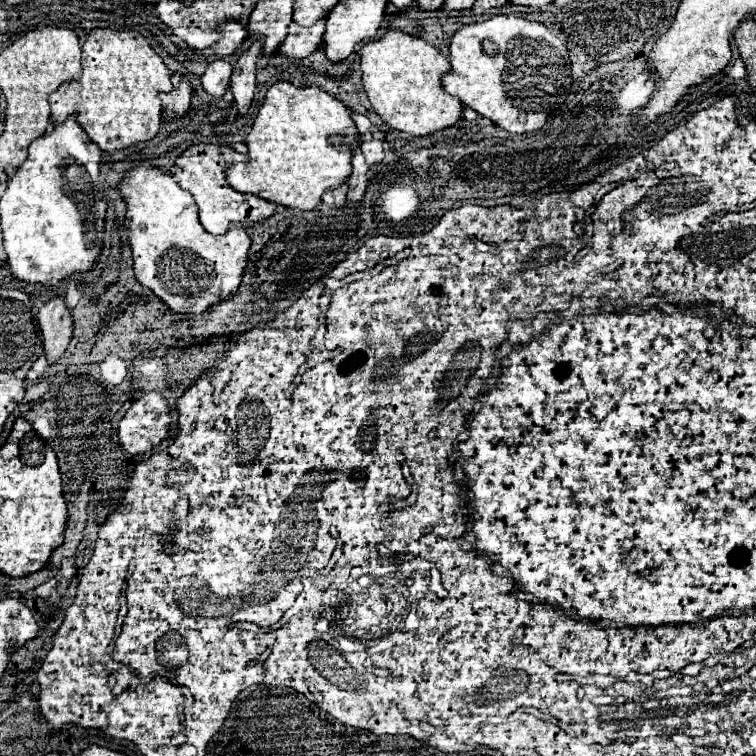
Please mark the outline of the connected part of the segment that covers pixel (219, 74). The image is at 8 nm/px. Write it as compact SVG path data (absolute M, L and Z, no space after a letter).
M213 60L205 74L201 76L201 84L203 88L211 94L211 96L223 96L227 86L229 86L229 78L231 78L231 62L227 60Z

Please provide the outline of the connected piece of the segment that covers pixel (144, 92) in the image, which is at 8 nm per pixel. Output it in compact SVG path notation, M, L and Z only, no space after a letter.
M93 28L83 44L83 72L79 80L67 80L51 96L51 122L59 124L69 114L77 114L77 122L91 136L91 140L105 152L115 152L125 146L153 138L161 126L161 92L171 92L171 72L163 58L151 48L149 40L137 30Z

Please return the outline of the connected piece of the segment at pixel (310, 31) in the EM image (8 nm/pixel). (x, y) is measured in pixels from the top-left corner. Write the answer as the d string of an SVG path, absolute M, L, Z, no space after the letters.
M325 18L317 20L311 28L301 28L299 24L289 24L289 34L279 46L279 52L287 58L305 58L309 56L321 42L325 32Z

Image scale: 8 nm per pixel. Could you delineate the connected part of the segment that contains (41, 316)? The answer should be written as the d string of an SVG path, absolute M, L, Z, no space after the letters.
M55 296L43 304L43 308L37 314L37 320L43 336L45 356L49 364L53 364L69 346L69 340L73 334L73 314L67 308L65 298Z

